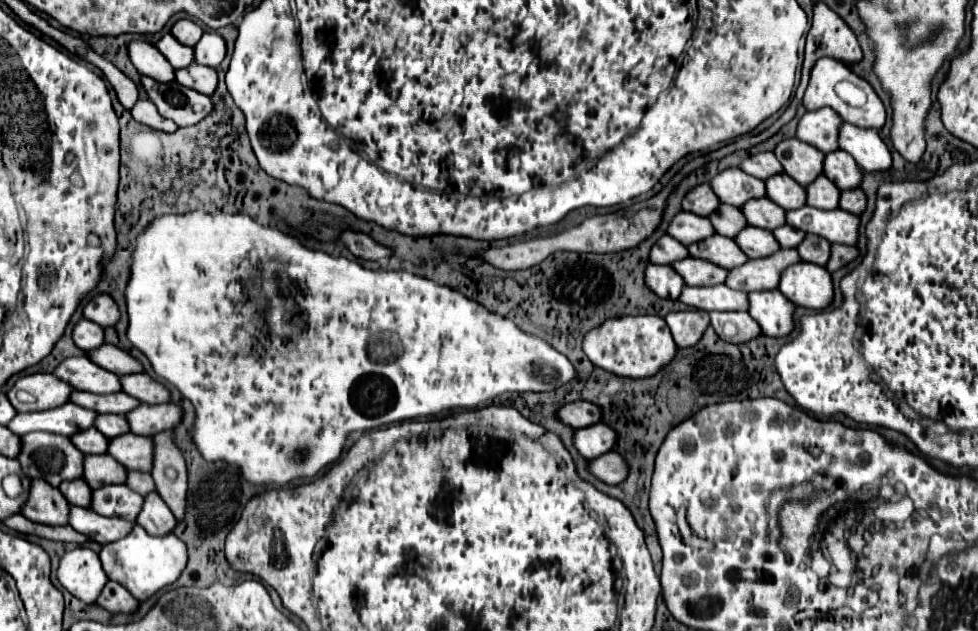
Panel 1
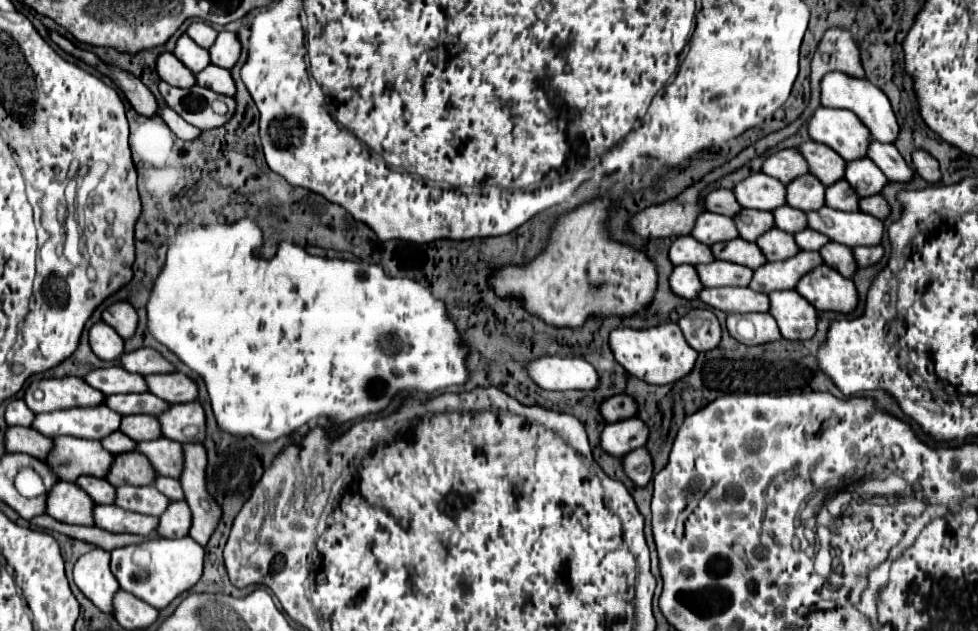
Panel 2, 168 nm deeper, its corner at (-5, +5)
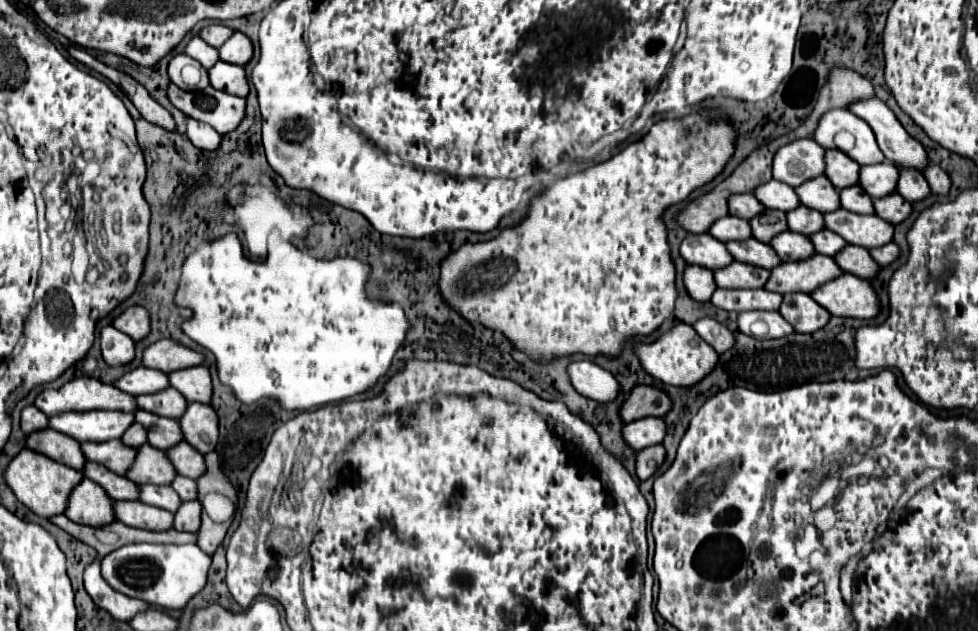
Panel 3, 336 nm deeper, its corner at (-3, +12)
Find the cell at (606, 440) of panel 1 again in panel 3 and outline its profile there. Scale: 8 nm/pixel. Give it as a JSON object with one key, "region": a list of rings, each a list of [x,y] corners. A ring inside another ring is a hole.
{"region":[[[654,416],[640,418],[624,424],[622,436],[632,450],[642,450],[646,446],[654,446],[662,442],[662,438],[666,436],[666,424],[662,418],[654,418]]]}

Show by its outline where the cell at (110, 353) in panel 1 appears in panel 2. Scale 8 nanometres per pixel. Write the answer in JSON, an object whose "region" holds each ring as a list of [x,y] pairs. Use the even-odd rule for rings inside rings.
{"region":[[[142,347],[136,349],[132,353],[124,353],[120,357],[120,361],[124,363],[124,369],[128,369],[130,373],[140,373],[140,375],[152,375],[152,373],[174,373],[176,367],[166,361],[158,351]]]}

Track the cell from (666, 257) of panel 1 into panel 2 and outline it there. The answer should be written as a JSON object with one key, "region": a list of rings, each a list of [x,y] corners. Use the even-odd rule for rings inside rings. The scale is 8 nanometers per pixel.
{"region":[[[686,235],[686,237],[678,237],[672,247],[670,247],[670,261],[674,265],[702,265],[702,263],[712,263],[714,255],[712,249],[700,241],[696,241],[694,237]]]}

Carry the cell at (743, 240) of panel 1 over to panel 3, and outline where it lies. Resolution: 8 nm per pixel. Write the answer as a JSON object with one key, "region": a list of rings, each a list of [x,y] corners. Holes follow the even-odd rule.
{"region":[[[790,230],[780,232],[778,236],[774,236],[770,240],[770,246],[780,256],[782,262],[804,260],[804,258],[808,258],[808,256],[814,254],[814,246],[810,244],[808,236],[798,234],[798,232],[790,232]]]}

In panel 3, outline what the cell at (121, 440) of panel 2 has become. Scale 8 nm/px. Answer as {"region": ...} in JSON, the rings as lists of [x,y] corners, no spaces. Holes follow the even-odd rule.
{"region":[[[132,424],[120,438],[126,446],[132,446],[132,448],[138,448],[140,444],[146,442],[146,430],[140,426],[140,424]]]}

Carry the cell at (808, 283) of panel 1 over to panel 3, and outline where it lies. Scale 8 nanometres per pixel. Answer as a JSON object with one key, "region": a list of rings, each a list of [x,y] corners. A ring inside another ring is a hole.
{"region":[[[848,272],[818,286],[810,296],[832,316],[874,318],[878,314],[878,298],[870,282]]]}

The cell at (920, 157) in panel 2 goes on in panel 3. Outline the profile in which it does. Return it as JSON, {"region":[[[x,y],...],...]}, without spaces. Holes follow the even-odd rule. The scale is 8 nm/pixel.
{"region":[[[928,162],[926,168],[922,170],[922,174],[924,174],[924,178],[928,180],[932,192],[936,192],[936,194],[946,194],[946,192],[948,192],[948,188],[950,188],[950,178],[948,178],[948,174],[946,174],[942,168],[938,168],[938,164]]]}

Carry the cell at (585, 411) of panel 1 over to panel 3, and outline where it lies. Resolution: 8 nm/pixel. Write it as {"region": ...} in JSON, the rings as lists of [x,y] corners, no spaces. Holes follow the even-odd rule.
{"region":[[[634,386],[628,400],[620,408],[624,422],[646,418],[646,416],[664,416],[670,410],[670,398],[654,386]]]}

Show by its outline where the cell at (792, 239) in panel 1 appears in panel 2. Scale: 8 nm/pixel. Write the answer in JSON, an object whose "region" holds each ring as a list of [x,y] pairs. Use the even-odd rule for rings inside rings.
{"region":[[[804,229],[804,231],[796,233],[794,239],[800,245],[800,249],[804,249],[804,251],[820,251],[830,241],[826,235],[820,235],[812,229]]]}

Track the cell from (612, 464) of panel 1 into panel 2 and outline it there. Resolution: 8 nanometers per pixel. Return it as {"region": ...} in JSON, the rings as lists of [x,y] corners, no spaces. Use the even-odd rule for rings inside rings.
{"region":[[[646,447],[630,451],[628,455],[622,457],[622,463],[624,463],[626,475],[628,475],[638,487],[646,487],[646,485],[648,485],[648,481],[652,479],[654,465],[652,465],[652,457],[650,457],[650,453],[648,453]],[[650,465],[652,465],[652,469],[650,469]]]}

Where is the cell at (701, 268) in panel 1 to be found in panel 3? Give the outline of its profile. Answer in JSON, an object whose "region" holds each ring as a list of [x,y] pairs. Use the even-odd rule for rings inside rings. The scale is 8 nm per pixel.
{"region":[[[732,262],[726,268],[714,270],[714,280],[720,288],[762,288],[768,276],[770,272],[766,268],[742,262]]]}

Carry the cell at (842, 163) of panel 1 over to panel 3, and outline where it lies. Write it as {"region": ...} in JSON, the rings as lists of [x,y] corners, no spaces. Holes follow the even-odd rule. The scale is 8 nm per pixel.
{"region":[[[884,160],[880,164],[872,164],[872,166],[862,166],[860,168],[858,184],[872,198],[888,196],[890,192],[896,190],[896,182],[898,182],[898,170],[896,170],[894,164],[890,164],[890,160]]]}

